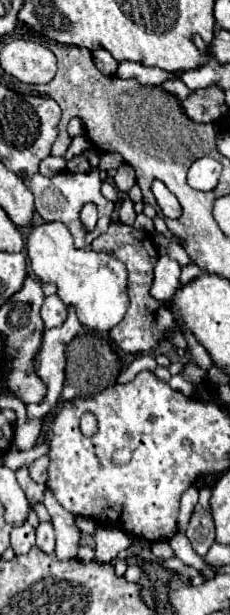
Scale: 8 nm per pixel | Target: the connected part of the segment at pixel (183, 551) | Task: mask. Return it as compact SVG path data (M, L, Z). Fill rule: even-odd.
M176 532L170 540L168 540L168 544L172 546L172 550L174 550L174 554L182 560L182 562L186 562L186 564L190 564L190 566L194 566L196 570L200 570L200 572L204 572L206 574L206 578L210 578L210 576L214 576L214 572L212 570L208 570L206 566L204 566L204 560L194 552L194 548L190 546L190 540L186 538L186 534L182 534L182 532Z

